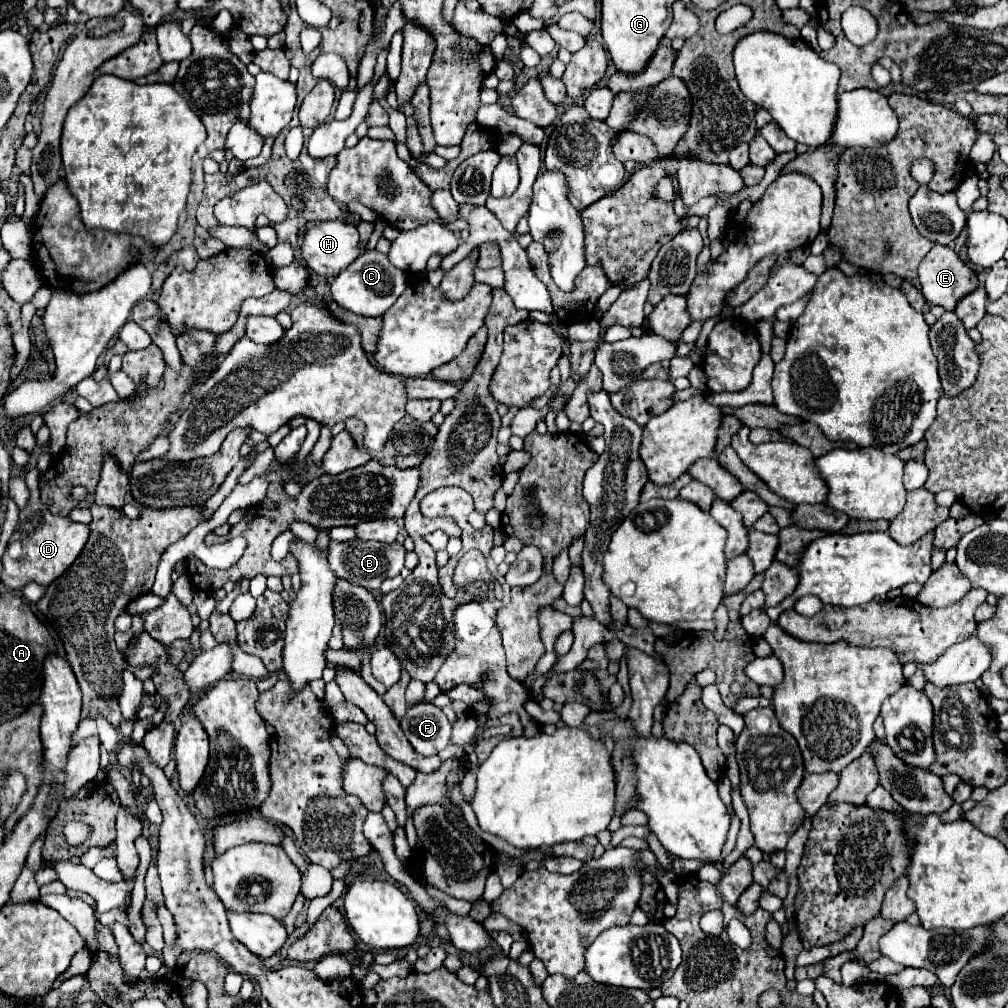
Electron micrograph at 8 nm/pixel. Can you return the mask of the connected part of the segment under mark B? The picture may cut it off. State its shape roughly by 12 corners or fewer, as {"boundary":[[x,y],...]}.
{"boundary":[[362,539],[330,543],[340,579],[368,591],[398,575],[406,549]]}

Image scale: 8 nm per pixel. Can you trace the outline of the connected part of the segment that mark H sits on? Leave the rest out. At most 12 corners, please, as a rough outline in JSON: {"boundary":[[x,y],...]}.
{"boundary":[[316,223],[302,259],[332,279],[358,255],[358,229]]}

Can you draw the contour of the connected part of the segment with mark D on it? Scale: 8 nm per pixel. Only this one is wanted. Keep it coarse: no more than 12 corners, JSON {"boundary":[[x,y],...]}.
{"boundary":[[38,473],[2,557],[2,583],[50,585],[76,561],[88,525],[40,503]]}

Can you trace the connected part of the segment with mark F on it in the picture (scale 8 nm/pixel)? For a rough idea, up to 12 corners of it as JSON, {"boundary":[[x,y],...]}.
{"boundary":[[434,703],[410,705],[400,727],[424,757],[450,741],[450,721]]}

